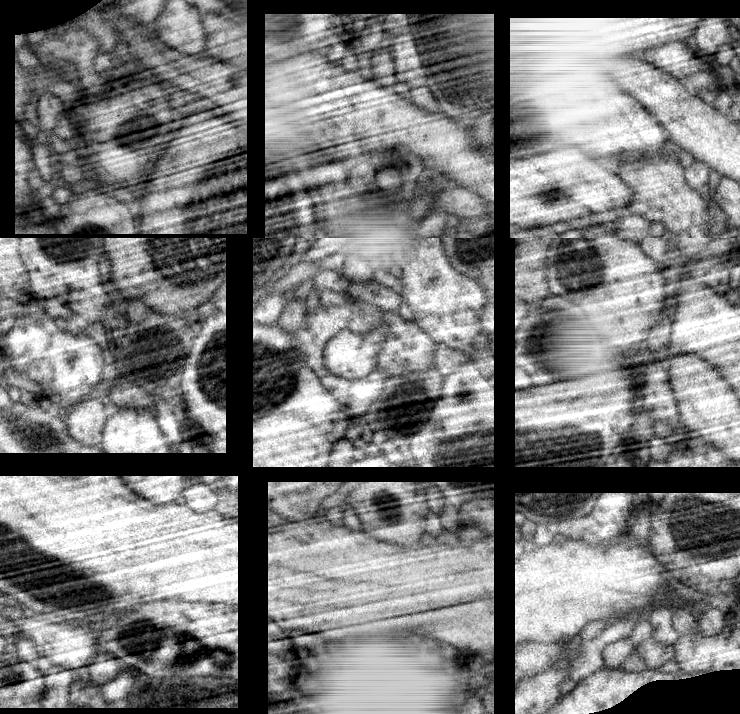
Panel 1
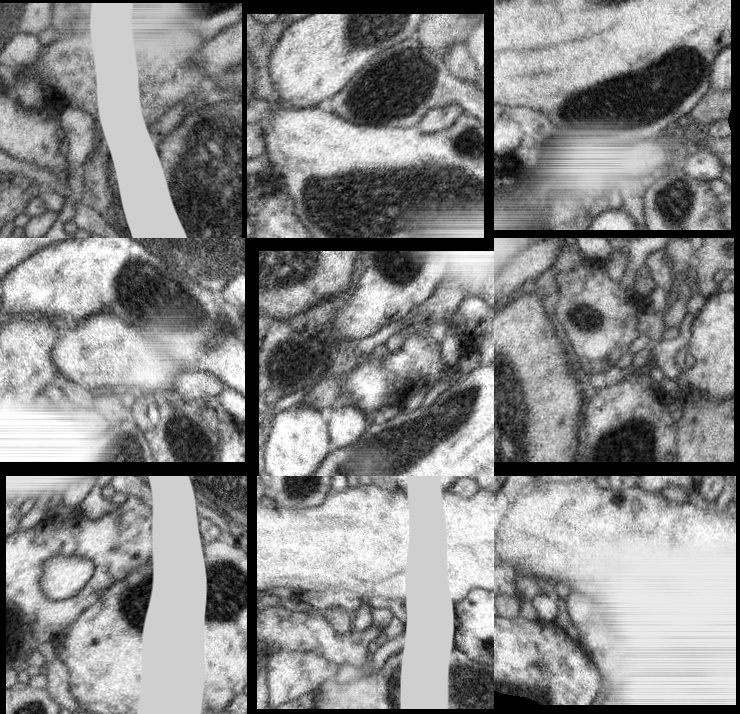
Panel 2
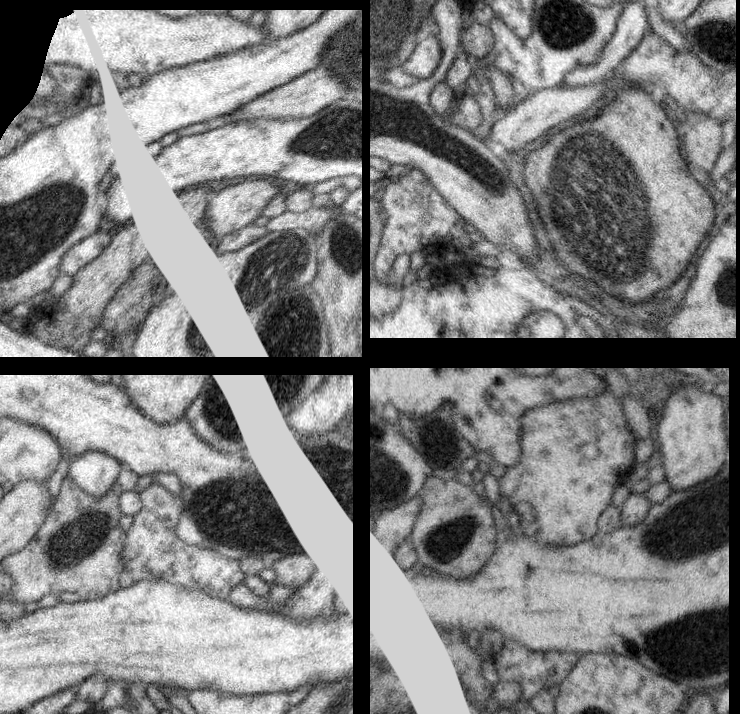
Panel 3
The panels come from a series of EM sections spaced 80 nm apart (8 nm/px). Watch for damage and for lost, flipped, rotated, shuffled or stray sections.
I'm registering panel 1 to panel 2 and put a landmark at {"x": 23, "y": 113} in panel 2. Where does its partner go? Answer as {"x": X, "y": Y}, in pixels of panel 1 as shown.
{"x": 413, "y": 173}

